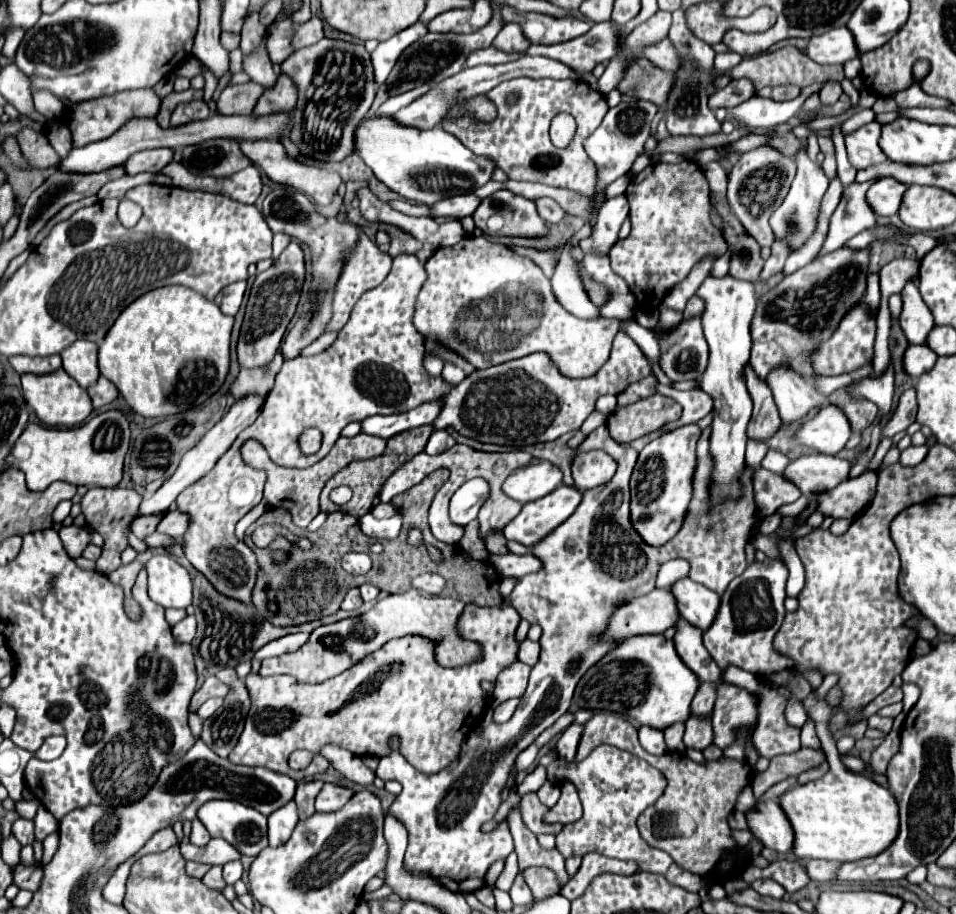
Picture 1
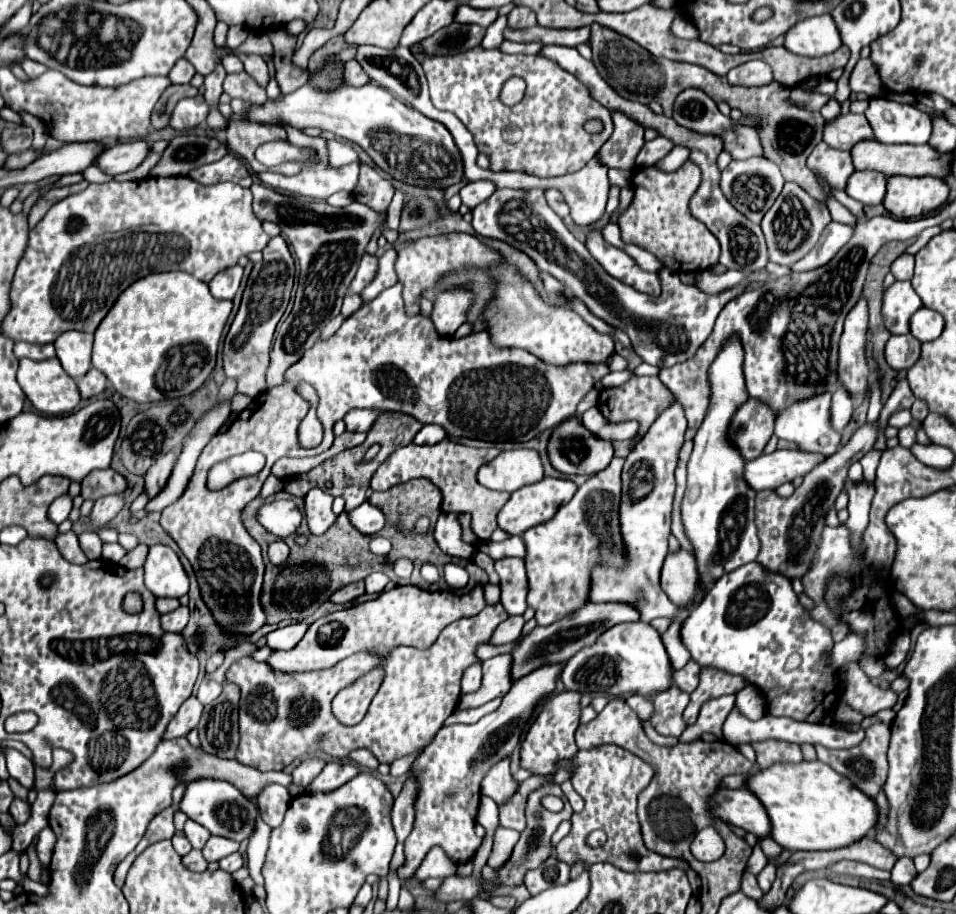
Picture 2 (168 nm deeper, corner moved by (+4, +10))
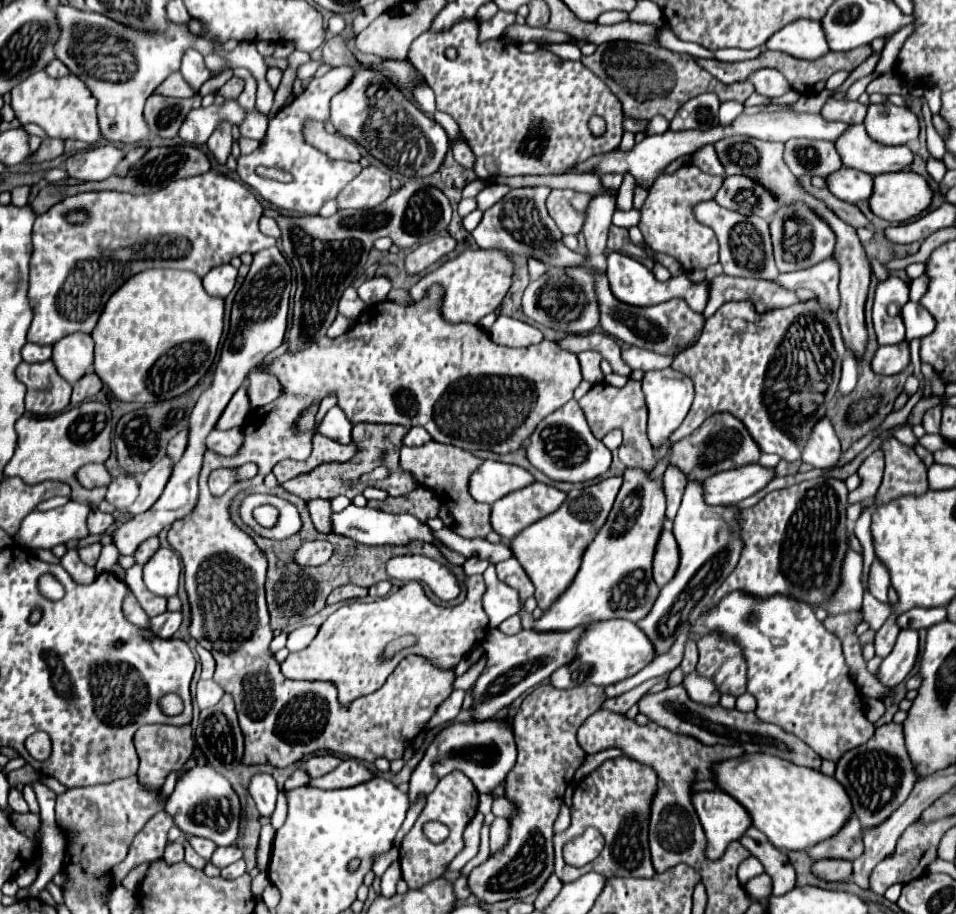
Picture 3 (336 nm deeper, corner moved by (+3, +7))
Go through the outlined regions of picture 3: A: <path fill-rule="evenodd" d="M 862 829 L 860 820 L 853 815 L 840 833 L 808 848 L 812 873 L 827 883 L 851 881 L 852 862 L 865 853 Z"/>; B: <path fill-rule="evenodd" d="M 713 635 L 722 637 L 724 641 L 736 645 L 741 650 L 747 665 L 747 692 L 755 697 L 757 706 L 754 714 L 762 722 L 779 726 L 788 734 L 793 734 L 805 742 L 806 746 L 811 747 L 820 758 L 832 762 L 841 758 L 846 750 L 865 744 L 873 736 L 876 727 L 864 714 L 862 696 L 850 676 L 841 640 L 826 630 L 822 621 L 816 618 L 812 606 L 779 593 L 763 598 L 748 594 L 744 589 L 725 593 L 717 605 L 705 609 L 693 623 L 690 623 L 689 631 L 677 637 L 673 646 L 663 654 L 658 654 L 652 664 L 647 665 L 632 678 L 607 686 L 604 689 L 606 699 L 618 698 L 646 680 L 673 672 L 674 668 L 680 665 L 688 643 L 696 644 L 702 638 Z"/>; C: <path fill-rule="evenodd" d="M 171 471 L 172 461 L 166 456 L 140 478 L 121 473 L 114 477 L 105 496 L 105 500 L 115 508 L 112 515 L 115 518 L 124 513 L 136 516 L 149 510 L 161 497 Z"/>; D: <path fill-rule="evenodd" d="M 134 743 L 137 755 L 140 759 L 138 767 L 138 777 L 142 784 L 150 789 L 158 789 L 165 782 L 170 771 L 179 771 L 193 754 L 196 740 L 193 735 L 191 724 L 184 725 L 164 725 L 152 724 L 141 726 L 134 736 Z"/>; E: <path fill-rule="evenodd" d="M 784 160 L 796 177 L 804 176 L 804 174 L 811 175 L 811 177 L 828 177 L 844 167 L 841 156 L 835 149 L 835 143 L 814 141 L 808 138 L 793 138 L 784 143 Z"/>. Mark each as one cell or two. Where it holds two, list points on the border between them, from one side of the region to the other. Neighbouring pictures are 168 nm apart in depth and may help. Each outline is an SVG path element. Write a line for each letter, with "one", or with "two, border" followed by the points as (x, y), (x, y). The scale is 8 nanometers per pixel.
A: two, border (851, 863), (844, 859), (825, 858), (811, 864)
B: one
C: two, border (139, 478), (138, 494), (135, 499), (128, 506), (115, 509)
D: one
E: one

